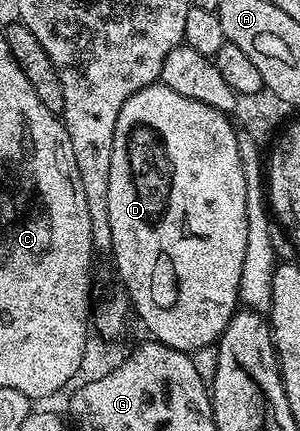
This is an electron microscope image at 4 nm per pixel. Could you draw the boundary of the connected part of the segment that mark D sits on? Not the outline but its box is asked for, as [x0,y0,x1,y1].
[109,84,249,352]

